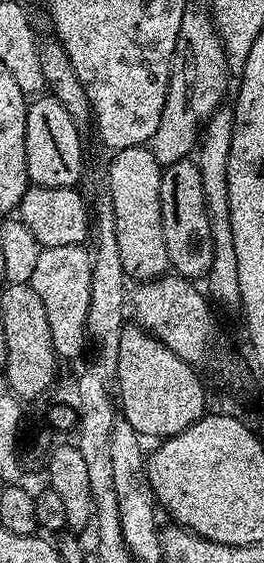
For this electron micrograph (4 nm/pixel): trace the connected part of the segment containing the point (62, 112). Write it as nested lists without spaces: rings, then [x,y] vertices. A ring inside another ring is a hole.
[[[41,95],[30,100],[25,110],[25,158],[30,182],[56,189],[76,186],[81,177],[81,137],[59,99]]]

